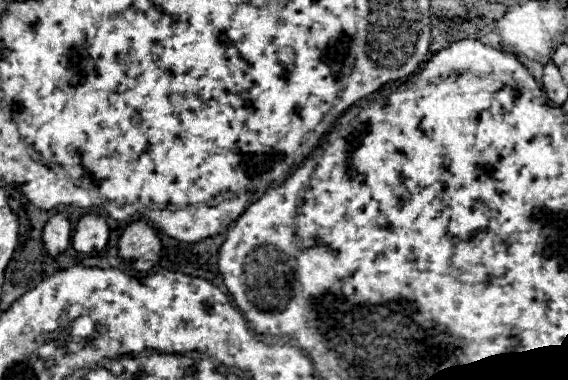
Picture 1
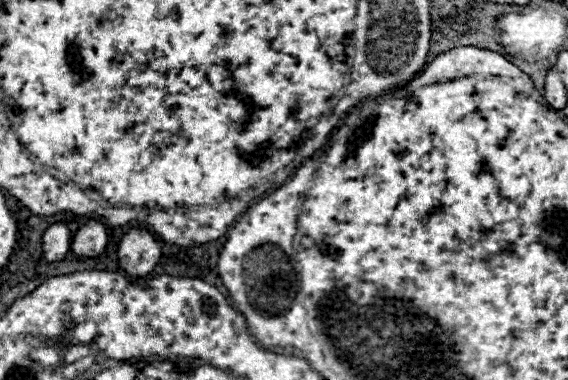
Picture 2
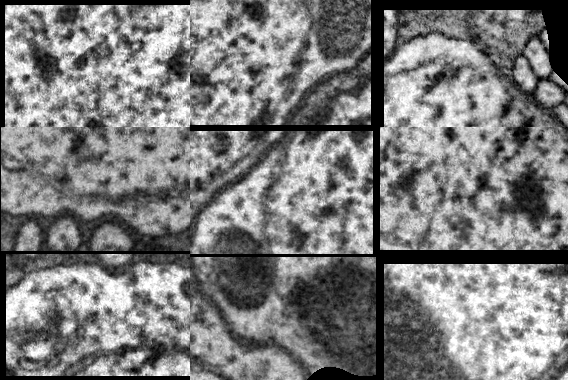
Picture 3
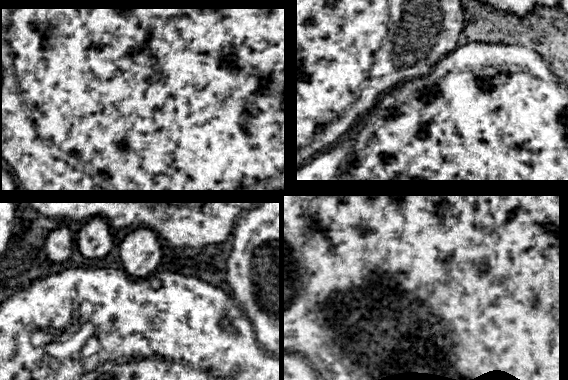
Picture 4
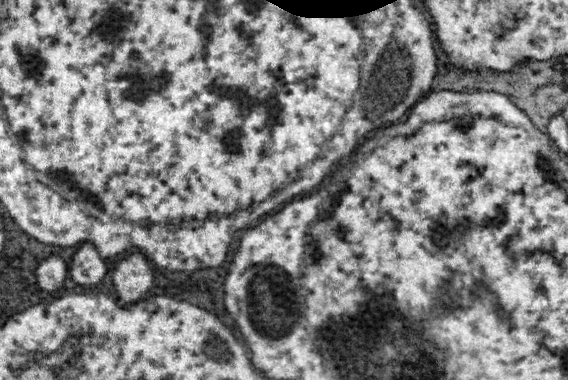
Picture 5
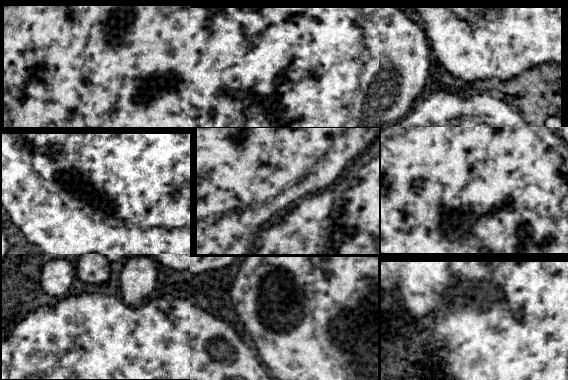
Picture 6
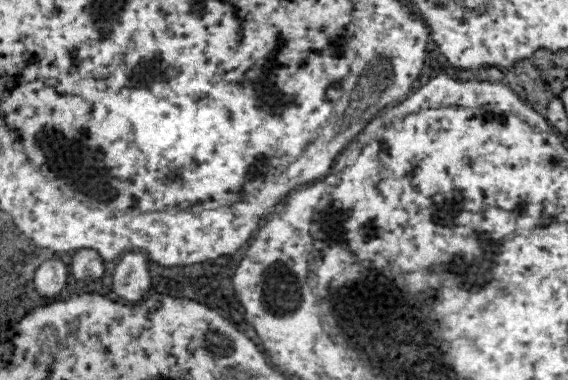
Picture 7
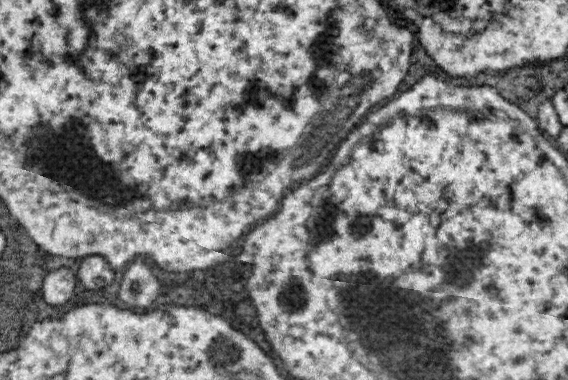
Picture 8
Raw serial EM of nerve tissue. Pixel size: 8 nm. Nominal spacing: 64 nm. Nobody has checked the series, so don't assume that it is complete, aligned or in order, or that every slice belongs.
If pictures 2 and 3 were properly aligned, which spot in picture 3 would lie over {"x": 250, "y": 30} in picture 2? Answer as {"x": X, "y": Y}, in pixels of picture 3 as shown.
{"x": 203, "y": 12}

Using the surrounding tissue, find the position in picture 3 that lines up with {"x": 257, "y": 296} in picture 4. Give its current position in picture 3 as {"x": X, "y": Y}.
{"x": 226, "y": 289}

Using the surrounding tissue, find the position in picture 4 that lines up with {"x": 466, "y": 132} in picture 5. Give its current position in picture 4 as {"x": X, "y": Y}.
{"x": 492, "y": 89}

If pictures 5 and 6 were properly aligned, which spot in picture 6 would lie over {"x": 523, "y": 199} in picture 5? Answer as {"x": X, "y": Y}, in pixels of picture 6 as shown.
{"x": 530, "y": 188}

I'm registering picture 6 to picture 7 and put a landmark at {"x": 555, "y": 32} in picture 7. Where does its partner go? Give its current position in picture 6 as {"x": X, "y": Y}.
{"x": 555, "y": 56}

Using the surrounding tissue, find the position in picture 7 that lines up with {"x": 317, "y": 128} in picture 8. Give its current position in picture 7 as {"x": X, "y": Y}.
{"x": 327, "y": 131}

